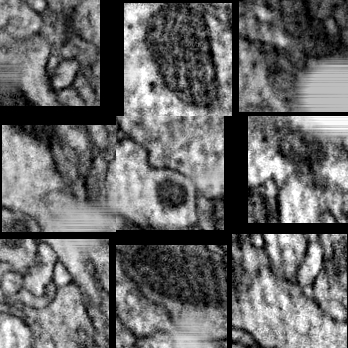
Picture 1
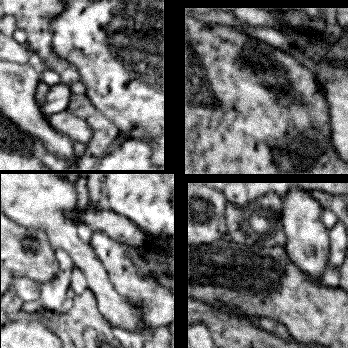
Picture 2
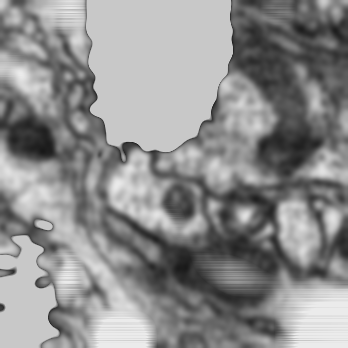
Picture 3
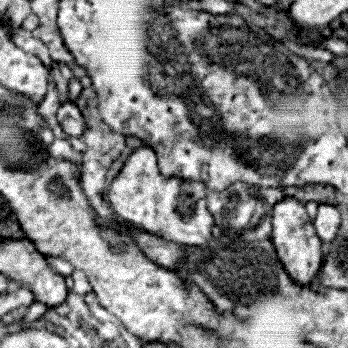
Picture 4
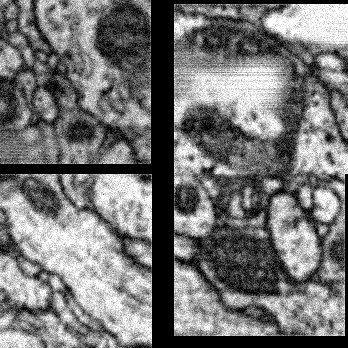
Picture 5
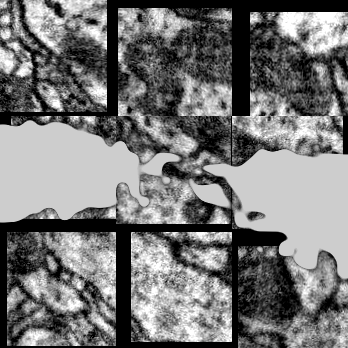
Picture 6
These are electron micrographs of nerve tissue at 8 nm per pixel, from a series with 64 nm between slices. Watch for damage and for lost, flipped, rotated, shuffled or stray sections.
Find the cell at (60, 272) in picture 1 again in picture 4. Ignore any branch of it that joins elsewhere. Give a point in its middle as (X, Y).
(81, 285)

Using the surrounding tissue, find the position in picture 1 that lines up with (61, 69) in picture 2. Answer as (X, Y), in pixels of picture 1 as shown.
(73, 45)

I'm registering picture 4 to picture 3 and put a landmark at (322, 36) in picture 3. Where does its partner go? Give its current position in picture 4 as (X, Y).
(321, 36)

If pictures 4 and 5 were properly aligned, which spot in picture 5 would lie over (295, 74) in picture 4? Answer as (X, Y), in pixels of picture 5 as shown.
(295, 78)

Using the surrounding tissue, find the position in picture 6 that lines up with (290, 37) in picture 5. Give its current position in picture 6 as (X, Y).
(314, 38)

